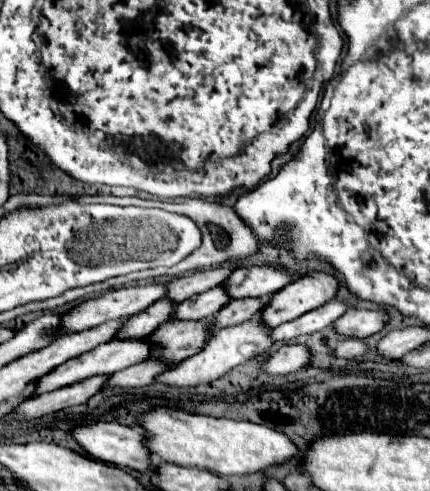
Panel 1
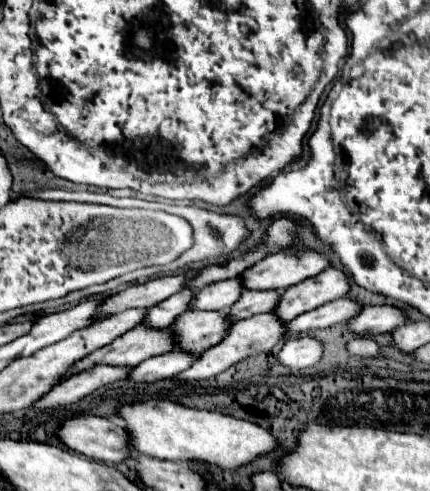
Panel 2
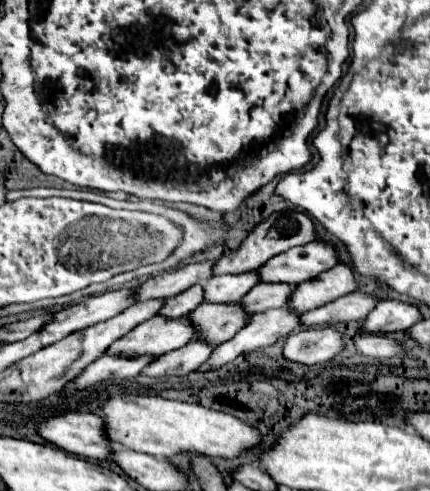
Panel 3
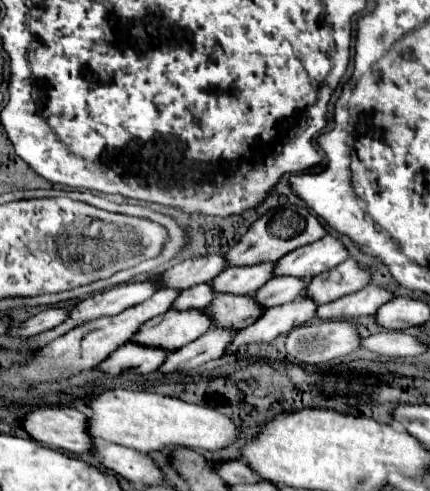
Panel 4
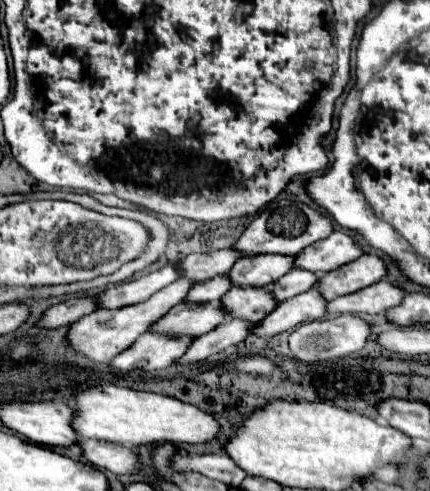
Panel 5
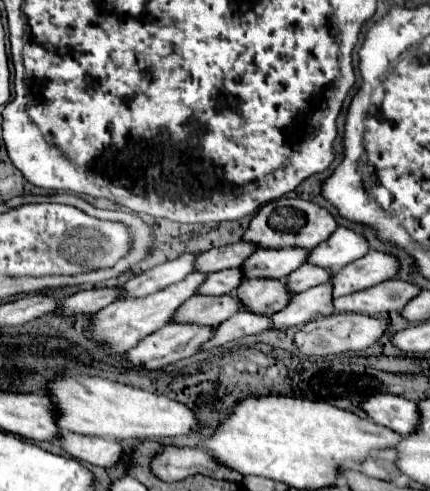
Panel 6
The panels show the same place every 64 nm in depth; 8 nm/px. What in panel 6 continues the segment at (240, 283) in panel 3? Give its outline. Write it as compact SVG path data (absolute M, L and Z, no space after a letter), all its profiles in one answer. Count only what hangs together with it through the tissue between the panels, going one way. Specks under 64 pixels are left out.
M258 248L242 266L246 278L286 278L306 264L308 248Z

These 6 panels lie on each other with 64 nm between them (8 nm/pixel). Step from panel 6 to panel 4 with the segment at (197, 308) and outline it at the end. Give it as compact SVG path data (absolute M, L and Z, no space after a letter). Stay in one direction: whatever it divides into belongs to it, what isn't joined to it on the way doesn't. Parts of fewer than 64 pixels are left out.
M168 310L162 316L148 320L132 342L162 346L162 348L182 348L184 344L196 340L212 326L210 316L204 310Z

